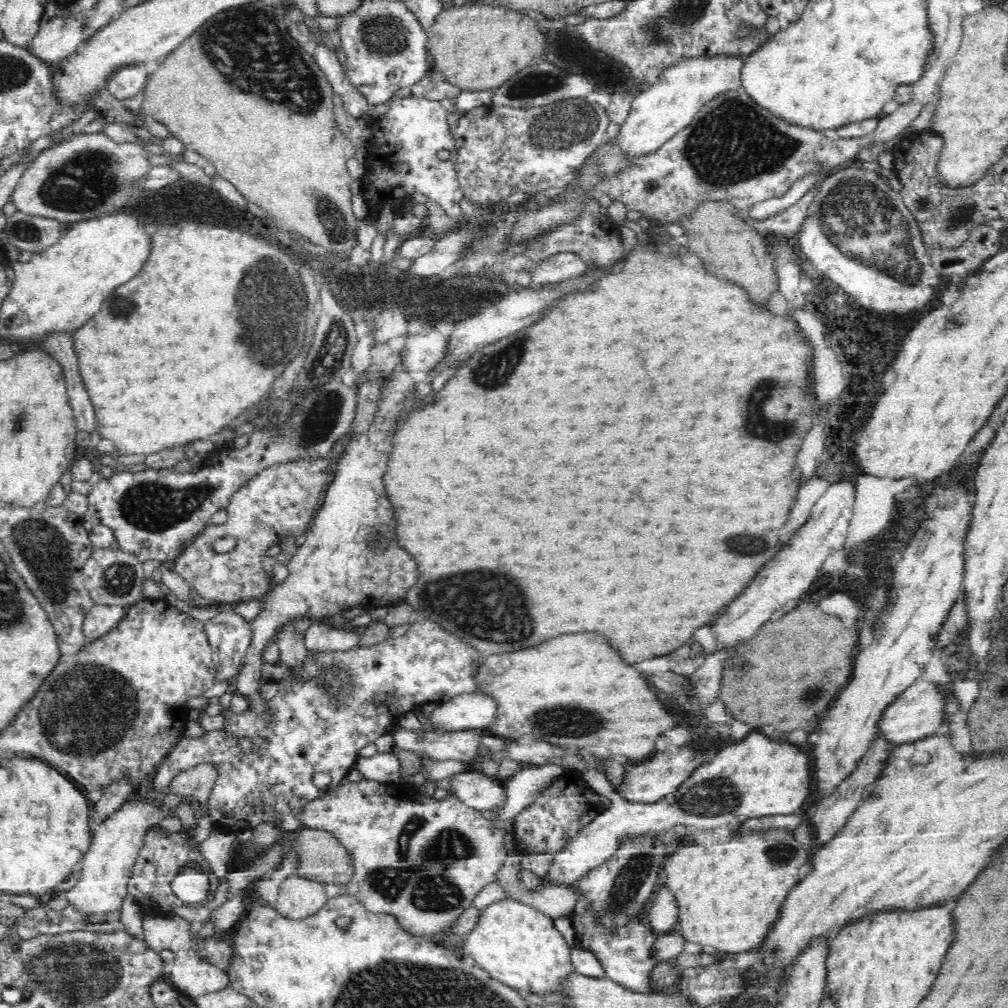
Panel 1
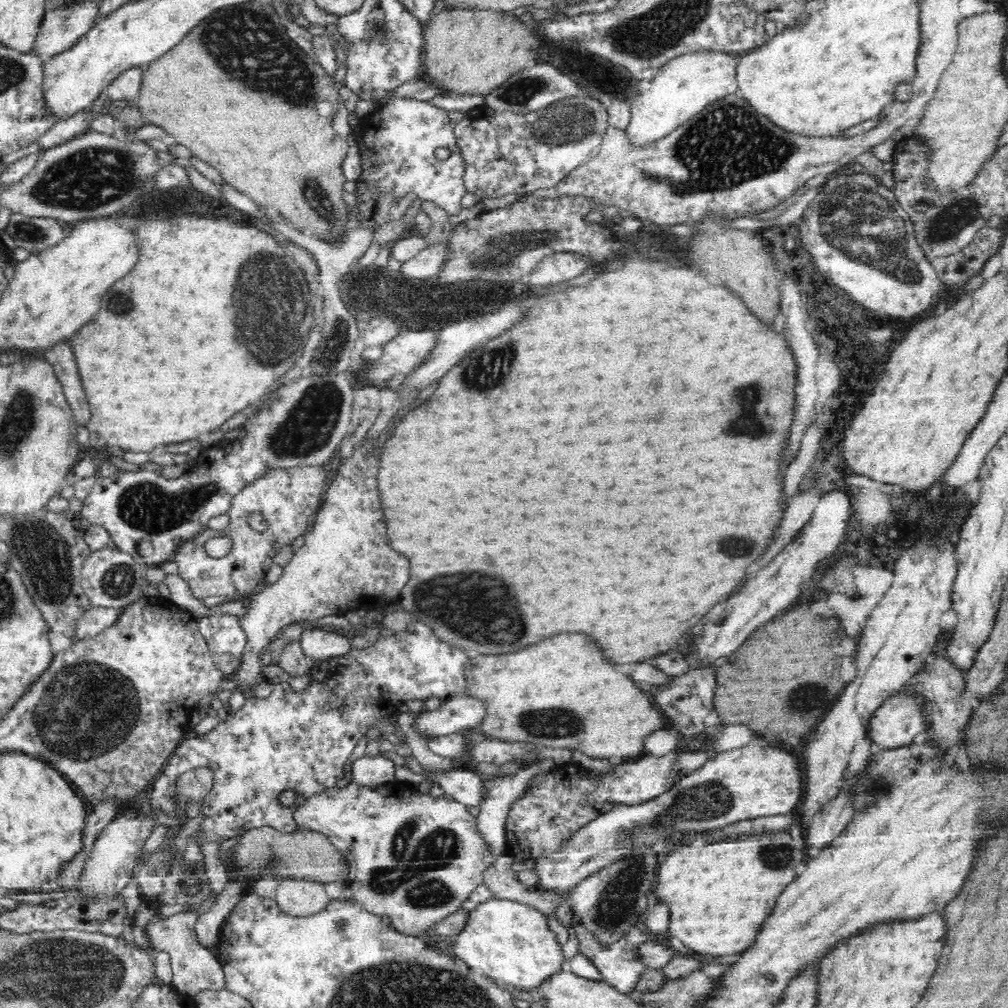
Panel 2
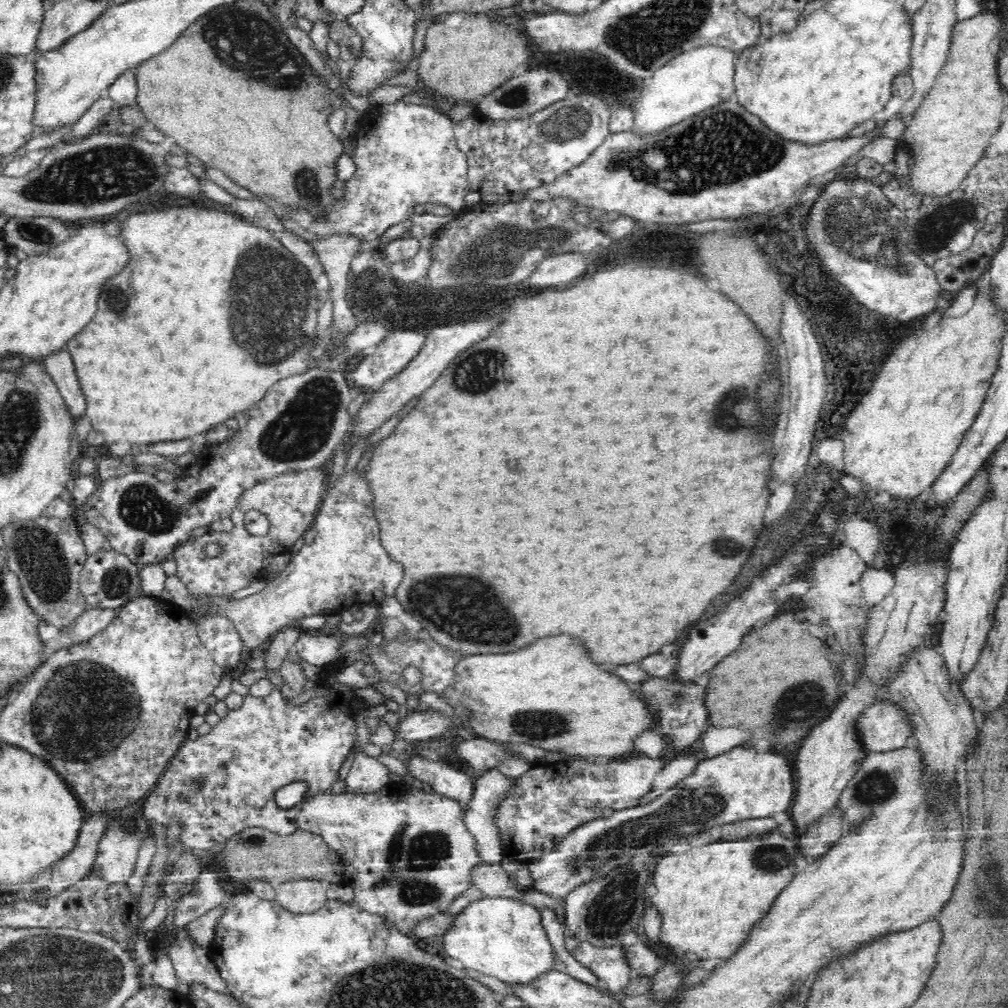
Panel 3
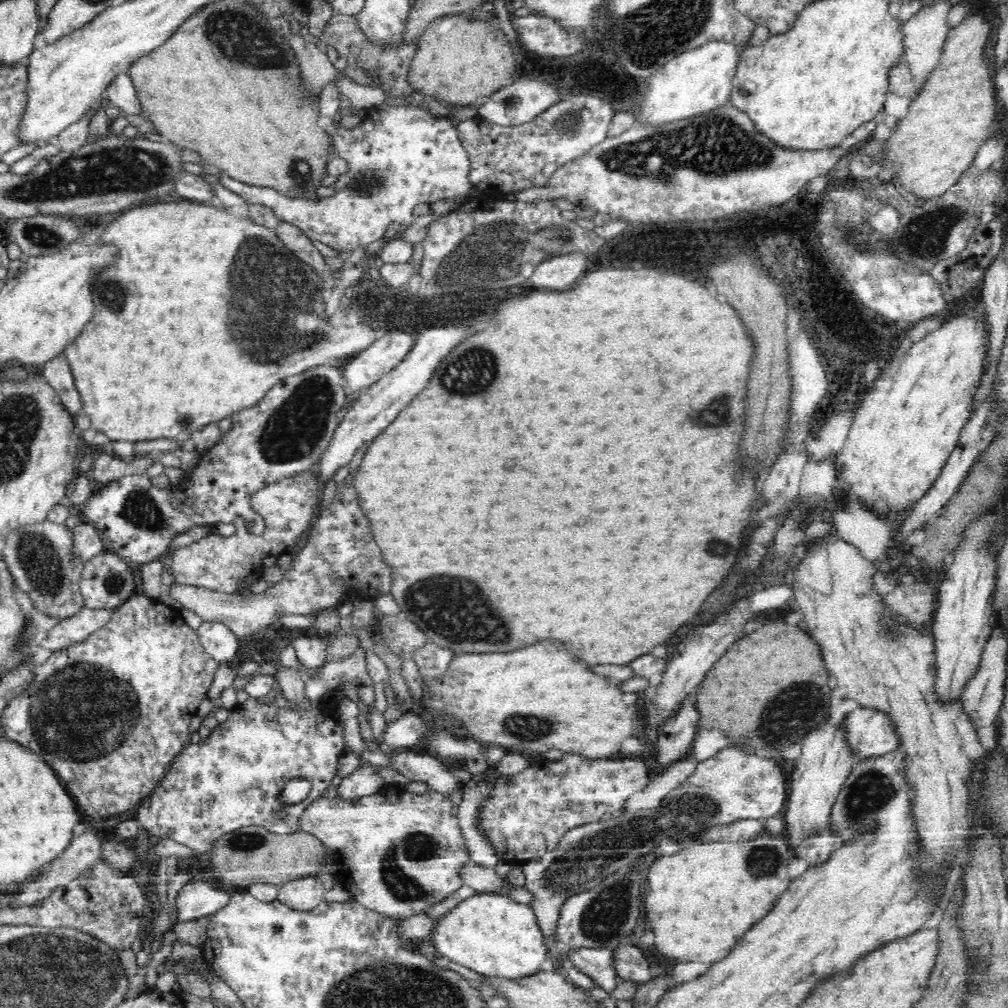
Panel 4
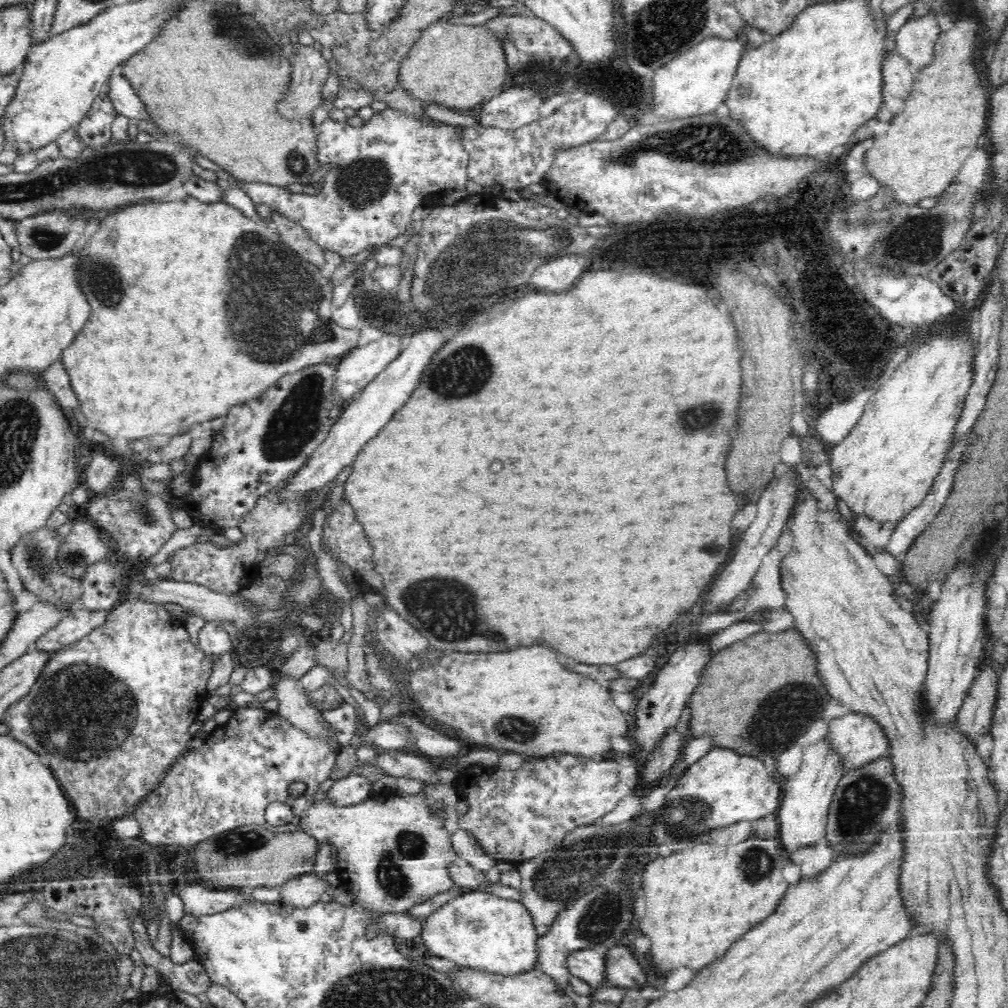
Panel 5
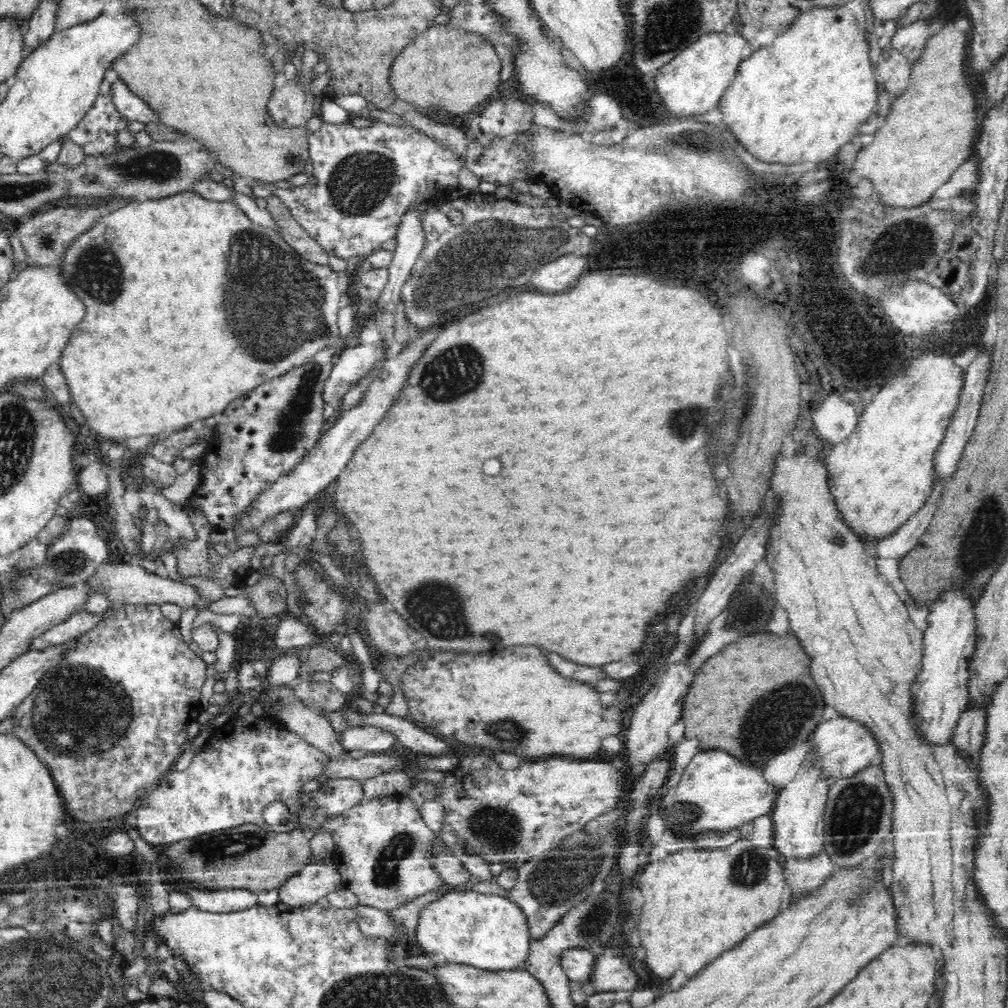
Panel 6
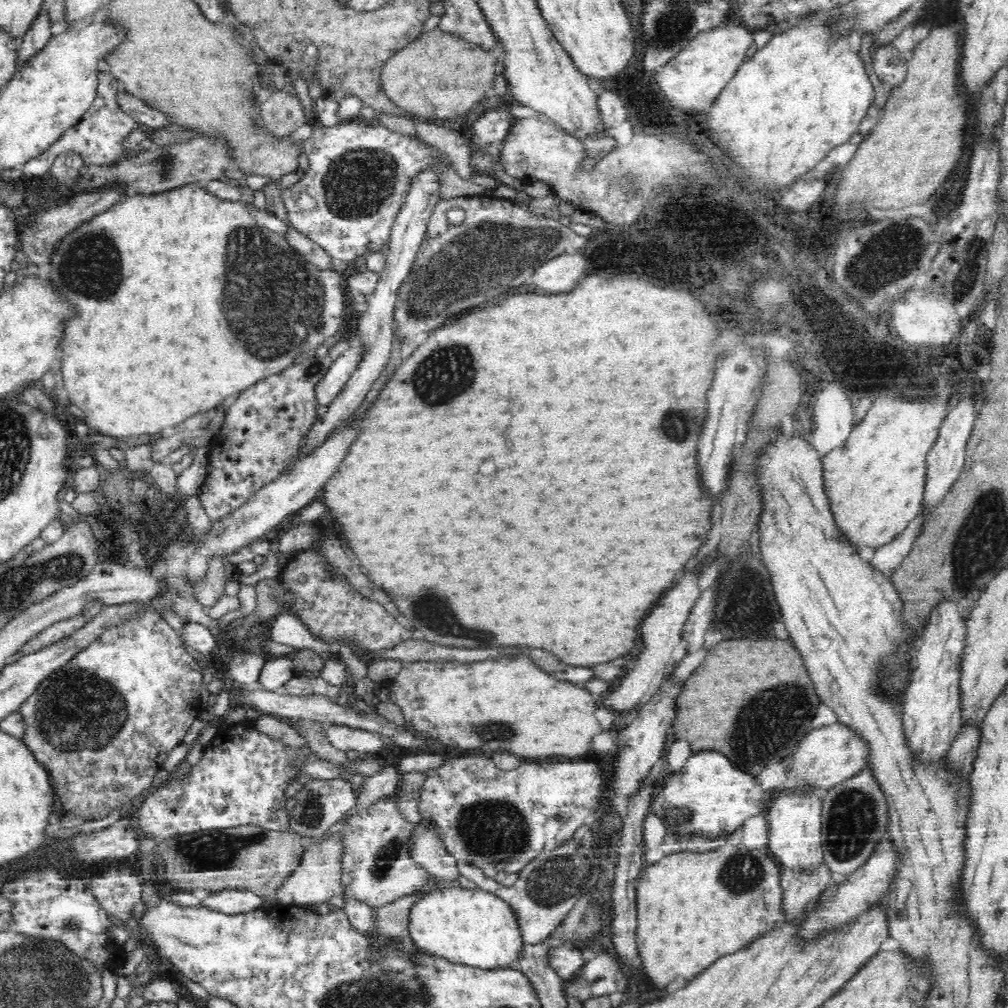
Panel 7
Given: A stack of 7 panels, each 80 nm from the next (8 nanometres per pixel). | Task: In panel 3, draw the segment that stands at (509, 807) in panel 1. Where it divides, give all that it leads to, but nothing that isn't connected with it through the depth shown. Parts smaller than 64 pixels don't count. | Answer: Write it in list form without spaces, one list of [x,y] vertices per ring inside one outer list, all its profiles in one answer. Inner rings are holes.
[[[497,768],[488,769],[475,780],[475,794],[472,802],[467,805],[465,822],[472,835],[476,837],[476,843],[481,848],[481,858],[486,864],[500,862],[504,856],[500,827],[498,827],[499,809],[506,798],[517,794],[518,788],[519,778],[507,777]]]

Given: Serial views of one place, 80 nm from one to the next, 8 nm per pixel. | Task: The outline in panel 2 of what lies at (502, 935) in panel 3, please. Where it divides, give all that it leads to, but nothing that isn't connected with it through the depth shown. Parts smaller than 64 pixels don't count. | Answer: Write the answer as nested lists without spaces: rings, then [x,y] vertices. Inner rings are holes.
[[[496,898],[470,911],[470,917],[466,929],[455,936],[456,940],[452,945],[456,958],[468,962],[470,968],[478,968],[480,972],[484,972],[486,976],[494,978],[500,984],[522,988],[528,993],[541,988],[546,980],[567,969],[562,946],[558,944],[556,934],[549,927],[546,915],[534,907],[514,900]]]

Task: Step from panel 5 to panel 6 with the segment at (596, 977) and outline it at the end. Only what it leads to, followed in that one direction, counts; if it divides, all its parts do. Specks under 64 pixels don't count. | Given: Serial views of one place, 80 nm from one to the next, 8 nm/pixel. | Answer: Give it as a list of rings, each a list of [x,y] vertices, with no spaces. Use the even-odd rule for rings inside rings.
[[[587,948],[564,950],[562,970],[571,981],[588,986],[594,976],[597,955]]]

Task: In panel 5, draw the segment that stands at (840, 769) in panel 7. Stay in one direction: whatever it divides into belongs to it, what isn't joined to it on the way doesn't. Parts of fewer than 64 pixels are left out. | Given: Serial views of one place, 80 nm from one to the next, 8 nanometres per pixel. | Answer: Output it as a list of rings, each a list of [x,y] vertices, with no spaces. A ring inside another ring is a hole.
[[[850,711],[828,723],[828,739],[842,755],[846,770],[858,768],[890,753],[890,739],[874,715]]]

